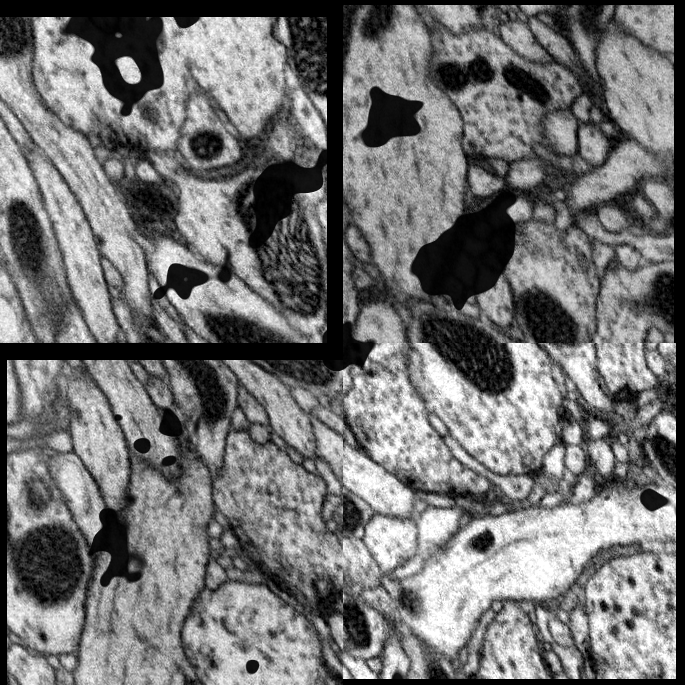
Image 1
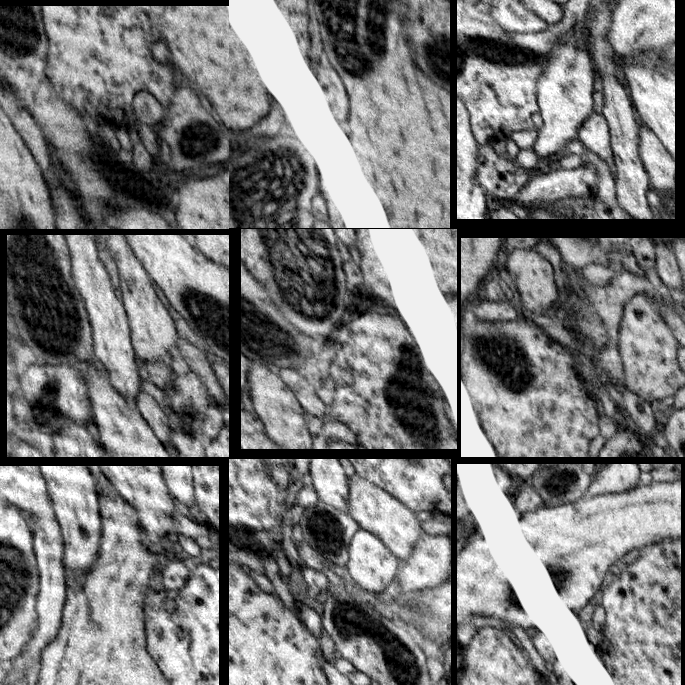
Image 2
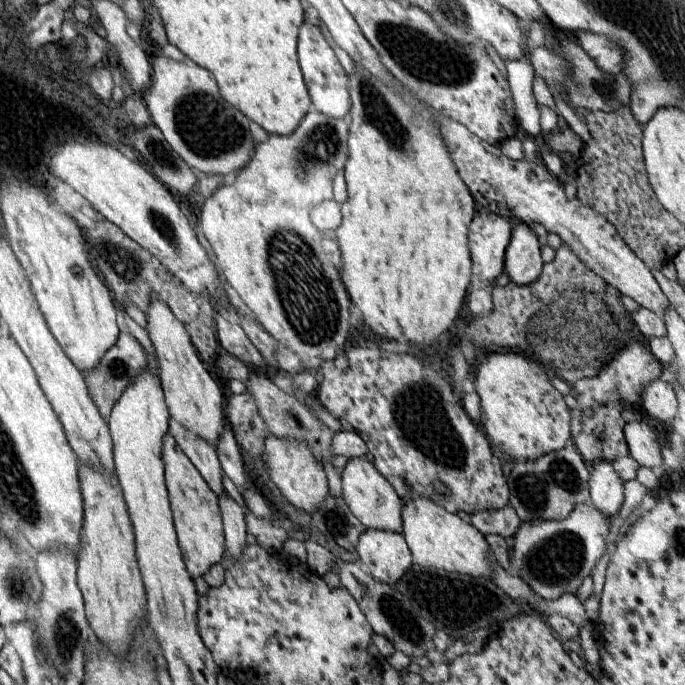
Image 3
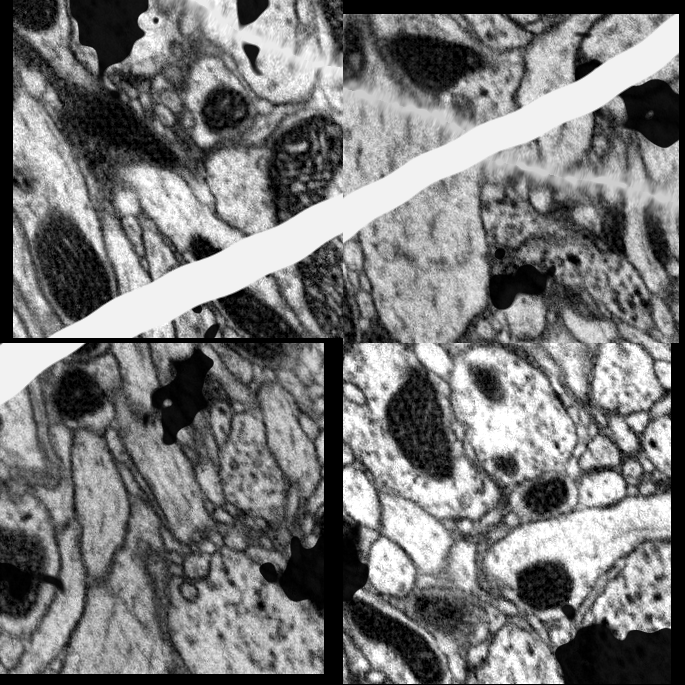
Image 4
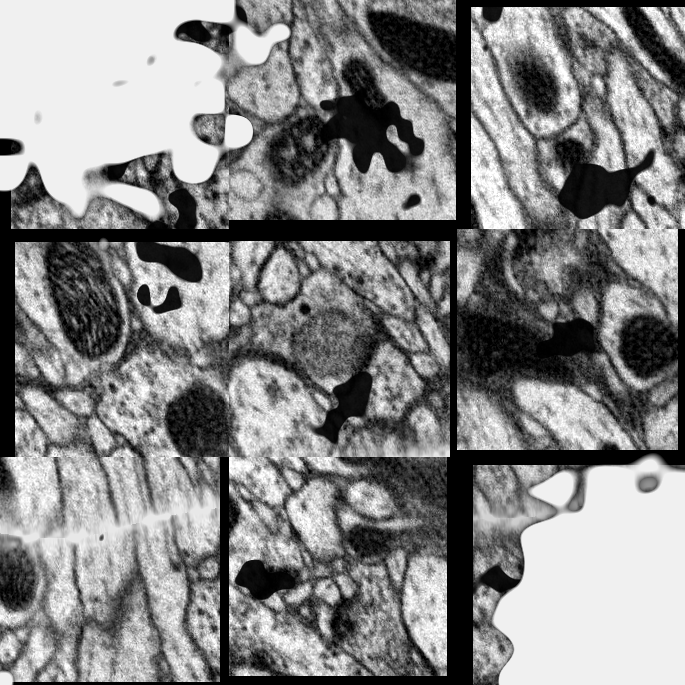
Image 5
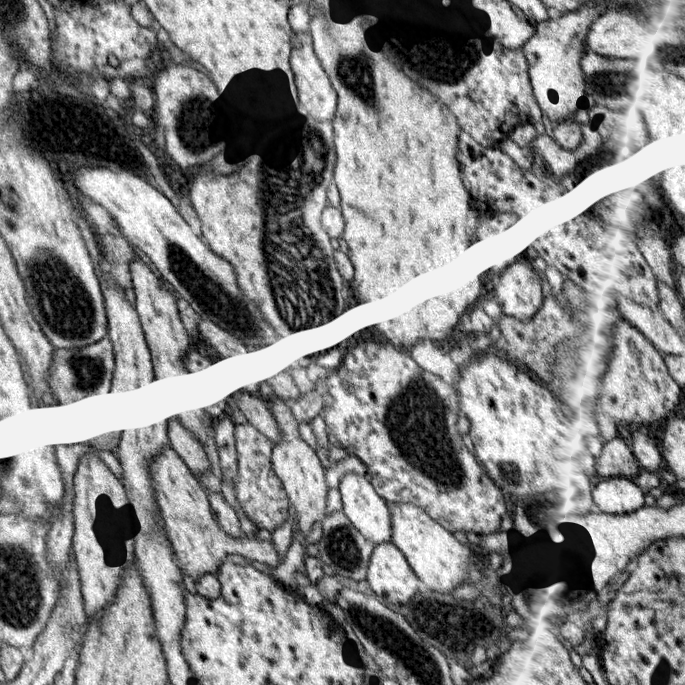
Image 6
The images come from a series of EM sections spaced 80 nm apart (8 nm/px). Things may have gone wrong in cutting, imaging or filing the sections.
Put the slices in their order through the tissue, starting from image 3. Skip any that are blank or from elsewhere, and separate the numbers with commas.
3, 5, 6, 4, 2, 1

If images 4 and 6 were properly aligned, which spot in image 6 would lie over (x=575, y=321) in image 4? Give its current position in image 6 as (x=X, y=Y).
(x=569, y=310)

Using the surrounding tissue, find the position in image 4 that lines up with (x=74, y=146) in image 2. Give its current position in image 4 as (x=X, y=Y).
(x=100, y=119)

